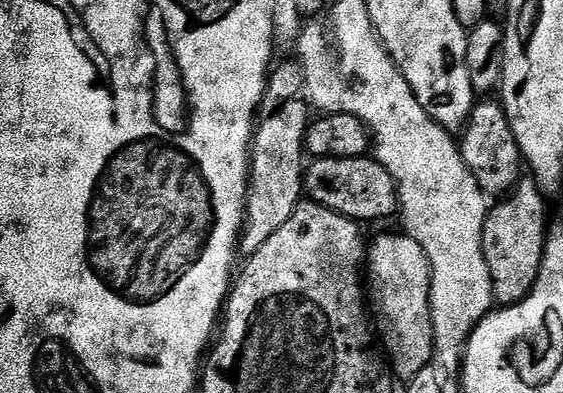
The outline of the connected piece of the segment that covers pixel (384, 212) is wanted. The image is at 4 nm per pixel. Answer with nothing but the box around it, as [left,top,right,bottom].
[304,157,398,224]

